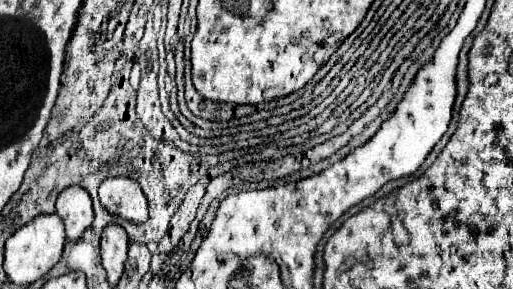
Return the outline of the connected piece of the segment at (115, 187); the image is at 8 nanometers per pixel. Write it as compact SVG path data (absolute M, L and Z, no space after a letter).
M109 176L99 186L101 204L121 218L135 224L147 220L147 198L137 180L127 176Z

